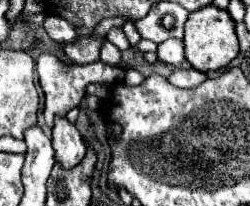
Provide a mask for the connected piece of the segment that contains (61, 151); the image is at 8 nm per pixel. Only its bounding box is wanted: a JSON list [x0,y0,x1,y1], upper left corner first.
[53,116,85,168]

